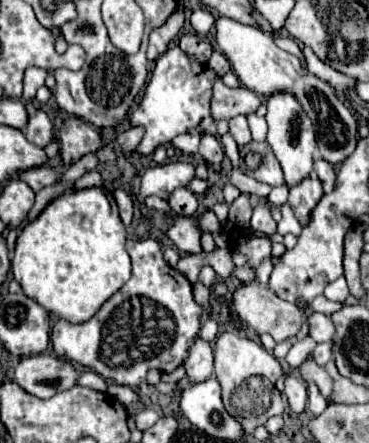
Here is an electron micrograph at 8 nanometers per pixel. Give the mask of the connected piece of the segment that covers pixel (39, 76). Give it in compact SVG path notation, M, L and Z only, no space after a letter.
M27 68L25 70L25 90L23 90L23 99L32 100L36 96L39 86L45 84L47 78L47 70L45 68Z

